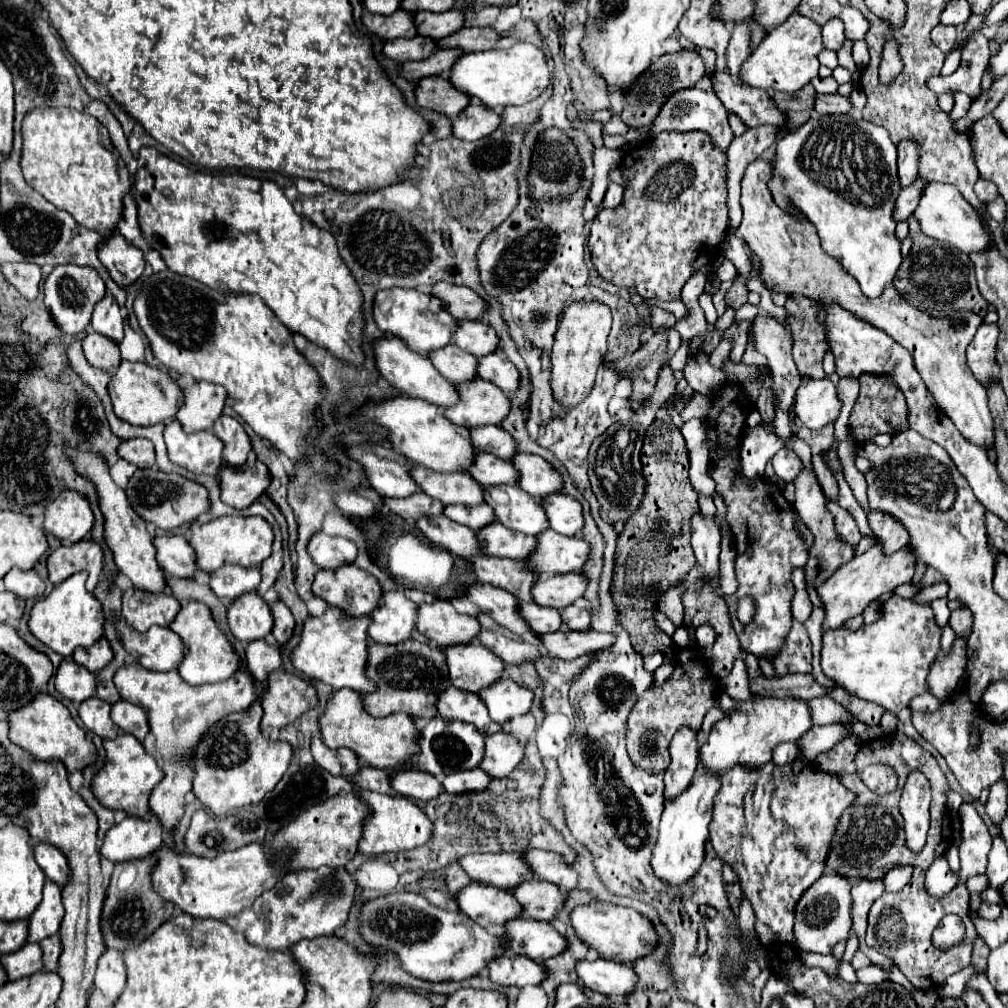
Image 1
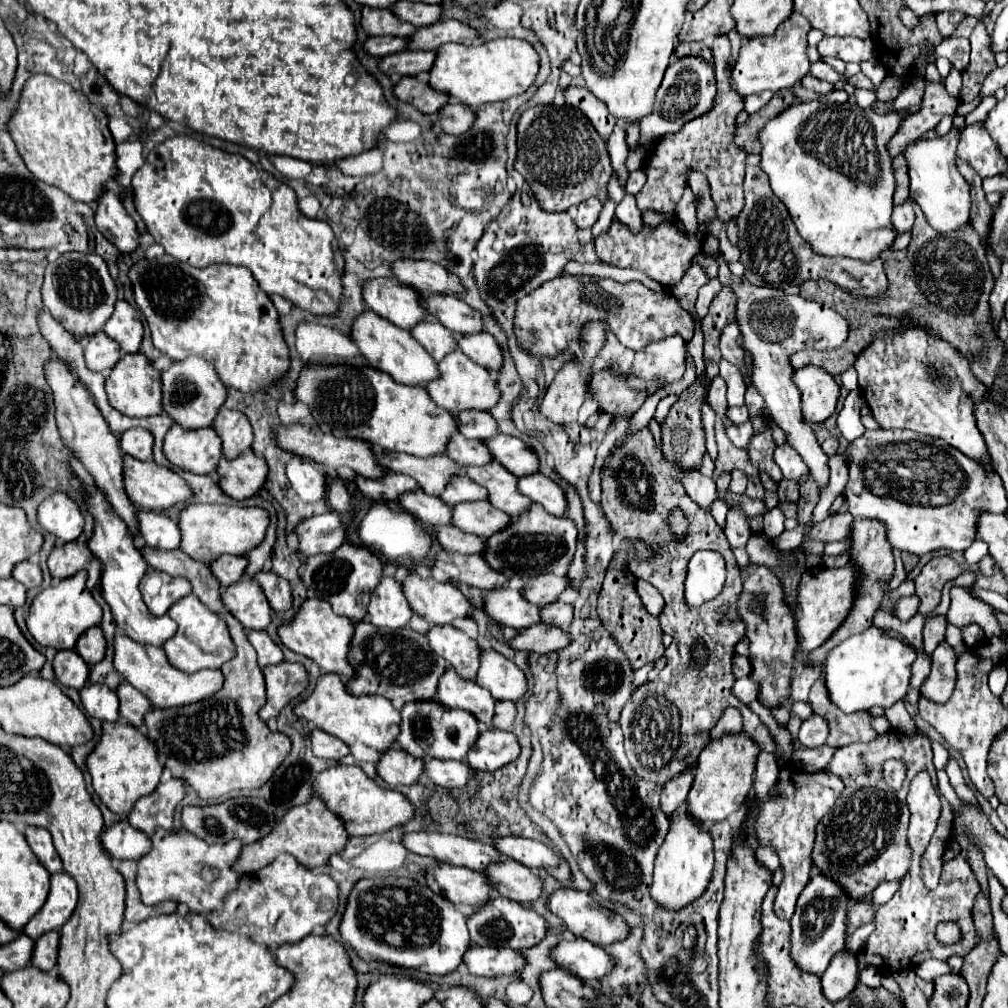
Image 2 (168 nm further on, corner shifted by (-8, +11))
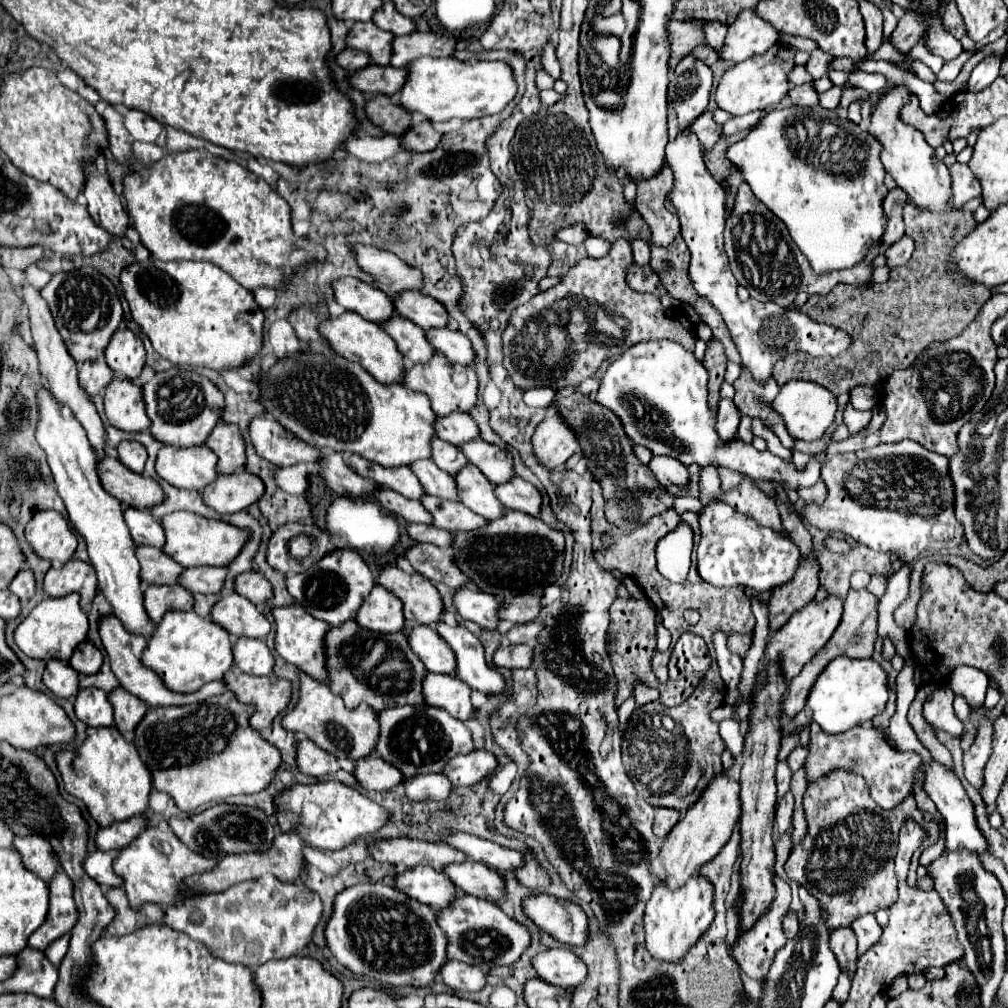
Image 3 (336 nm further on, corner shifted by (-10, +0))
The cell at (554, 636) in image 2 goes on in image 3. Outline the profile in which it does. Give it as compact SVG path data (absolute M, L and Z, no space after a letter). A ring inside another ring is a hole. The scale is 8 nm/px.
M518 644L518 646L500 646L492 658L492 664L496 668L508 668L508 670L516 670L516 668L530 668L532 666L532 648Z

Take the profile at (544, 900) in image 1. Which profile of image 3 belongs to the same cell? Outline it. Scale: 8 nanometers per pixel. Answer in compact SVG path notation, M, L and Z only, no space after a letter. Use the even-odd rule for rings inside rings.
M464 860L462 864L448 864L442 874L464 894L494 902L504 896L504 880L496 870L484 868L484 864Z

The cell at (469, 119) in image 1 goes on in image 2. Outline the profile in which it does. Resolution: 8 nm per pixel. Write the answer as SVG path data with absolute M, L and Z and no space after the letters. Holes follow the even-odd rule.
M448 103L444 109L440 109L438 115L430 117L436 125L436 121L440 123L442 131L450 133L450 135L460 135L466 129L472 127L472 121L476 119L476 113L472 109L468 109L468 105L456 105L456 103Z

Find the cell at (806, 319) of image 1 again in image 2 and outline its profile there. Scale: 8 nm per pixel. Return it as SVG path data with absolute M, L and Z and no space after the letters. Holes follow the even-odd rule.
M914 205L914 211L916 221L912 229L912 241L908 245L908 257L902 263L894 263L894 259L884 263L888 275L888 291L882 297L852 297L828 281L804 281L800 285L800 297L808 301L820 301L822 305L836 309L836 313L848 319L848 341L830 351L798 351L796 355L792 355L792 365L796 365L796 369L804 365L818 365L830 375L840 375L854 363L860 349L864 349L864 345L870 345L876 333L886 329L904 331L900 327L900 317L908 315L922 325L934 327L956 349L960 347L960 353L964 353L972 363L972 371L976 373L976 377L986 387L994 385L998 369L1004 367L1006 345L992 327L990 293L994 277L986 261L984 245L980 243L978 233L972 229L972 225L966 225L964 229L958 229L954 233L940 233L928 225L918 205ZM854 323L858 323L860 329L854 329Z

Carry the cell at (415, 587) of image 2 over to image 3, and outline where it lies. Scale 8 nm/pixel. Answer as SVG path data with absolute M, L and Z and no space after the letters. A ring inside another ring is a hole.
M384 564L378 568L376 584L390 590L404 604L404 618L432 626L440 620L442 600L438 590L422 574L408 574L398 566Z

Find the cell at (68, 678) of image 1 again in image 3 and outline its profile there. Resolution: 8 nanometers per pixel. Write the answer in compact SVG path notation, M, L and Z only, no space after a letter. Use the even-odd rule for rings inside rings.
M50 660L46 664L42 682L46 684L46 688L58 696L58 698L72 698L78 692L78 682L80 676L78 672L74 672L74 668L70 668L66 662L60 660Z

